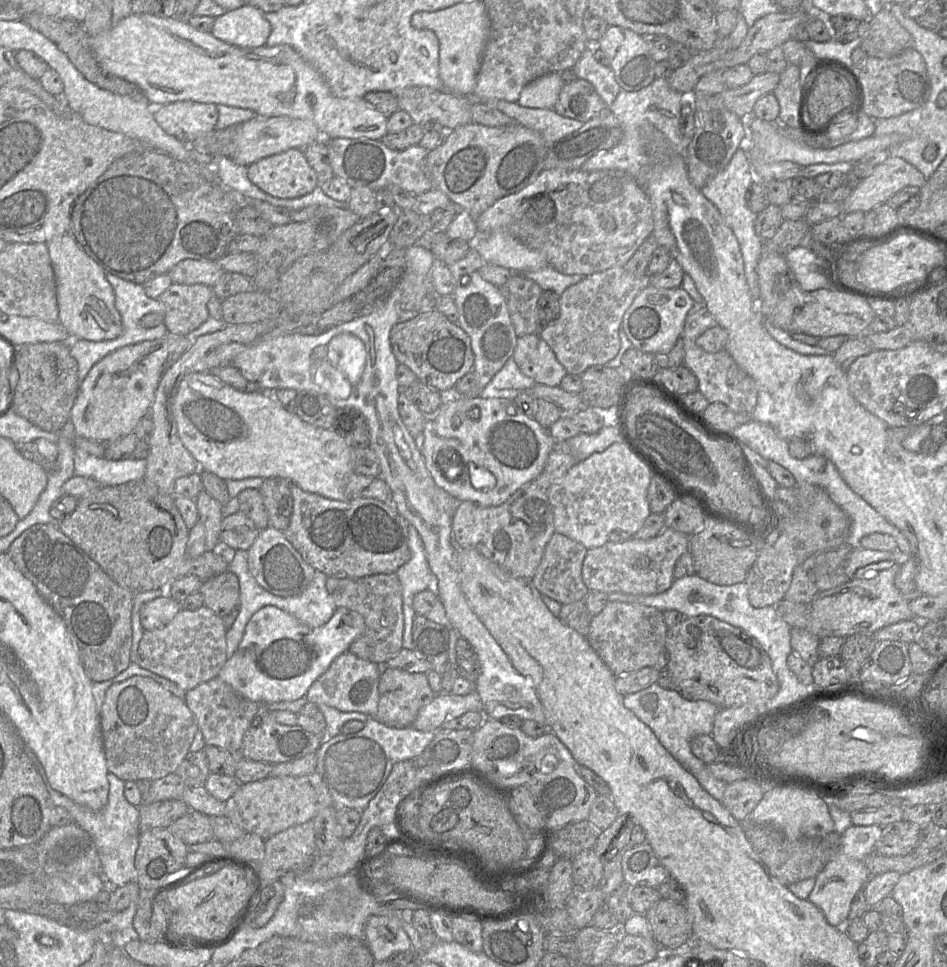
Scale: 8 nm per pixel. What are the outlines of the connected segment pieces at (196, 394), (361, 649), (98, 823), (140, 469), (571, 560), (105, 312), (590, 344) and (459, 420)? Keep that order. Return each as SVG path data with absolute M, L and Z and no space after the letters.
M209 372L190 373L178 385L172 412L178 436L197 461L200 470L214 473L224 480L281 477L307 492L340 501L349 499L346 483L349 476L355 473L352 453L358 448L351 447L333 428L311 425L296 413L288 412L269 392L245 392L224 383Z
M396 573L376 574L362 578L328 577L326 589L337 608L356 611L364 618L365 631L352 642L349 652L367 661L385 664L403 649L403 596L401 582Z
M110 772L107 773L106 778L109 783L108 800L99 811L78 805L51 786L46 786L46 790L54 806L64 807L70 813L72 820L91 835L100 857L102 876L110 887L118 887L136 881L134 858L140 836L139 809L126 800L123 780Z
M75 447L74 474L95 479L100 486L119 485L144 479L146 459L109 460L90 455Z
M555 532L545 547L542 560L532 579L535 588L561 605L584 601L590 593L582 579L582 565L587 551L582 544Z
M70 232L46 244L55 274L59 323L75 339L100 341L121 335L121 315L115 307L115 293L103 268L85 253Z
M612 267L584 277L578 283L568 287L560 296L560 315L554 324L539 330L538 334L555 353L557 360L563 365L568 374L581 375L589 367L605 365L612 360L620 349L618 330L624 313L634 298L648 285L651 275L636 277L624 267Z
M446 396L437 413L428 417L420 440L425 465L437 486L458 501L471 501L483 507L500 506L524 485L542 473L556 441L534 418L526 416L507 397Z

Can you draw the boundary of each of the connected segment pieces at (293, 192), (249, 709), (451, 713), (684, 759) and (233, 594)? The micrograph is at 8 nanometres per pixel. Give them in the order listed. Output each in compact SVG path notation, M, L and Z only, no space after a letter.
M300 149L274 154L249 165L247 177L263 192L280 199L299 198L321 186Z
M217 677L186 691L185 703L196 718L205 744L237 755L240 753L245 732L250 728L254 718L261 713L260 704L242 697Z
M476 691L468 695L439 693L423 706L413 724L413 728L428 732L438 731L443 723L473 711L482 712L483 704Z
M657 682L633 694L624 696L624 706L646 724L666 750L688 771L694 765L707 765L691 751L692 740L698 735L711 735L719 708L708 701L689 701L677 690L661 687Z
M229 569L203 580L199 591L203 595L204 605L220 617L228 615L239 606L239 581Z

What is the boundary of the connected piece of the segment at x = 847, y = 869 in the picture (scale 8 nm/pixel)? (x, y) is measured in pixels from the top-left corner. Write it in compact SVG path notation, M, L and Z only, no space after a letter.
M879 825L848 827L841 834L838 853L816 876L815 885L808 900L819 908L831 926L842 928L849 921L851 903L871 877L865 859L875 851L875 843L880 838L881 832L882 826Z

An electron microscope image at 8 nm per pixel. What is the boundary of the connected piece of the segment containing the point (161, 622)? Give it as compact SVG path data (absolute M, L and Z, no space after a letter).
M168 594L146 602L140 608L144 630L154 630L168 624L182 609L181 603Z

